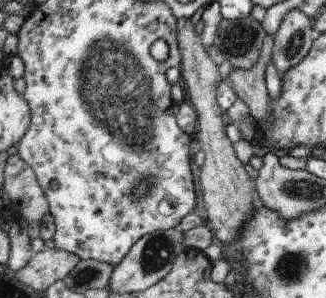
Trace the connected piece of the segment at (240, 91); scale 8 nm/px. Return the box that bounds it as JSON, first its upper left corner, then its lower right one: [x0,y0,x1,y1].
[225,34,273,122]

